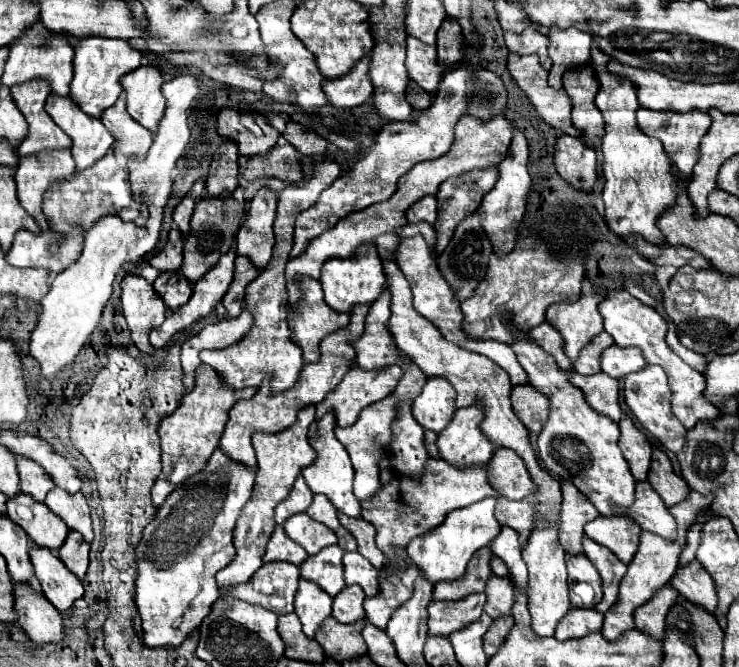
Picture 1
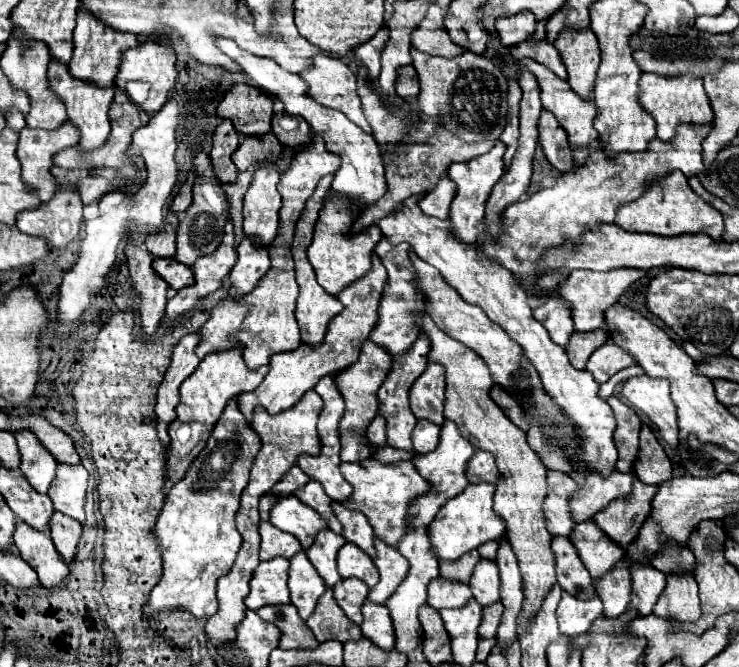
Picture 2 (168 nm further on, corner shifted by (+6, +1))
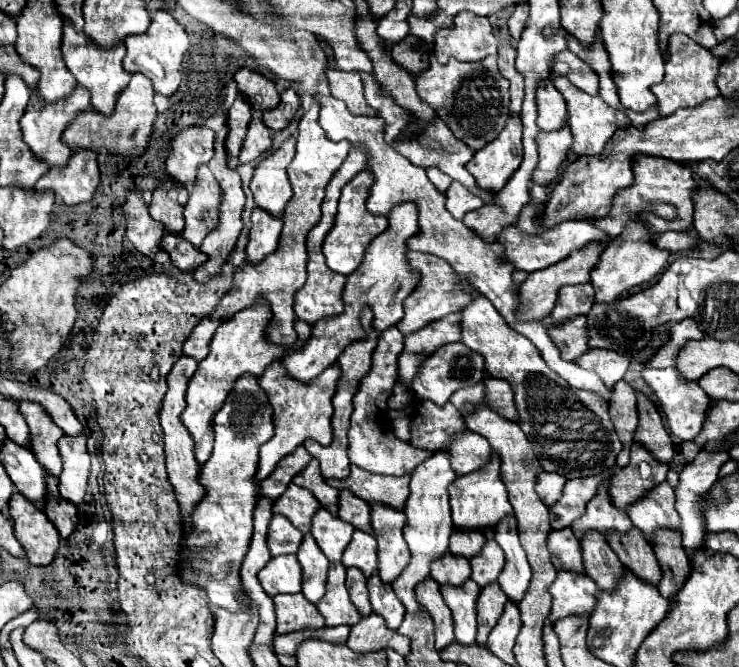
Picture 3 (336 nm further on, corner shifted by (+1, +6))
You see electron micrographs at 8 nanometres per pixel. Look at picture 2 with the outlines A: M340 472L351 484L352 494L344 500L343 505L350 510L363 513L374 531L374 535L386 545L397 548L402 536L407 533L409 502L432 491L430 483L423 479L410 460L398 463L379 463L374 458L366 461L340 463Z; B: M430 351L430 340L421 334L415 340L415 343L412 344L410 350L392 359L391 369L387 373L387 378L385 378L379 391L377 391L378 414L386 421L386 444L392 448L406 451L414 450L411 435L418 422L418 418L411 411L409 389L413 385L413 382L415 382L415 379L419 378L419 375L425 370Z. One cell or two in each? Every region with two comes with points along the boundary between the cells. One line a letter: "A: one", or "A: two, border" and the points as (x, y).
A: one
B: one

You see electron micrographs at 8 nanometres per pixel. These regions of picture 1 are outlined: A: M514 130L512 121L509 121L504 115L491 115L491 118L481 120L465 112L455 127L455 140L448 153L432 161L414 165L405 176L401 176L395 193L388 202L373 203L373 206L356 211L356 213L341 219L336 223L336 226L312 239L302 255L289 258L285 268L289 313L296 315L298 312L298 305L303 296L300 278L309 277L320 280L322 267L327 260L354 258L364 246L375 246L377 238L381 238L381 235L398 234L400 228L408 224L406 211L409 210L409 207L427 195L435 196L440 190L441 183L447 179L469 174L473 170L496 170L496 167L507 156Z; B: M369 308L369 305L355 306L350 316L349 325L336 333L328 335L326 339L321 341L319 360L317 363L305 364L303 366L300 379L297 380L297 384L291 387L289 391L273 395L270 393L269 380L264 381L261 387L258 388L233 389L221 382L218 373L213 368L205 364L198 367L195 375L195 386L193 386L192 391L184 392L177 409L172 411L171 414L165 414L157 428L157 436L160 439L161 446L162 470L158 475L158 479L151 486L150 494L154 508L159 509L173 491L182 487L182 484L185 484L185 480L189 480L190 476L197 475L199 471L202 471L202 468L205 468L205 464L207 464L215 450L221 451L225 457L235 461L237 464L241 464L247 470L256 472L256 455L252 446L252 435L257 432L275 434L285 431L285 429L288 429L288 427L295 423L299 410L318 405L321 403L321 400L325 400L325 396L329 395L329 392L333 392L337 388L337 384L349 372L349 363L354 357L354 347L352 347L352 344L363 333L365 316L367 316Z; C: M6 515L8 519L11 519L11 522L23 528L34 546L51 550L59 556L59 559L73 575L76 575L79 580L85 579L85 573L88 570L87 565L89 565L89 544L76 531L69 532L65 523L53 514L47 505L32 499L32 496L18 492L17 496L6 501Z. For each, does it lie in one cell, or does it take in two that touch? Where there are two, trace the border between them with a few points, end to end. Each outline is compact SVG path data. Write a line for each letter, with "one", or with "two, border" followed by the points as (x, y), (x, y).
A: one
B: two, border (258, 388), (249, 398), (240, 399), (228, 411), (227, 420), (217, 441), (216, 449)
C: two, border (70, 532), (66, 535), (60, 547), (54, 552)

